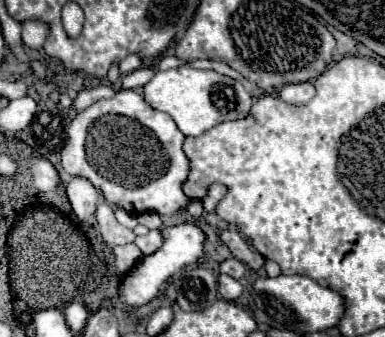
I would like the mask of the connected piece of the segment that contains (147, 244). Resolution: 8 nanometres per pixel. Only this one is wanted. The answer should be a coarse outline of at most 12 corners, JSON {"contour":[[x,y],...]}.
{"contour":[[150,230],[136,236],[134,244],[142,254],[154,254],[162,246],[162,234]]}

